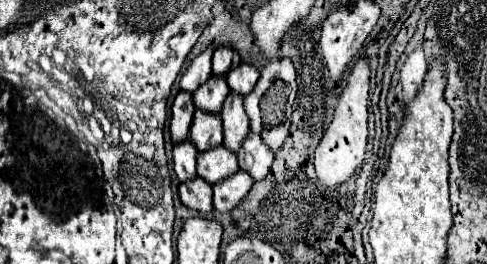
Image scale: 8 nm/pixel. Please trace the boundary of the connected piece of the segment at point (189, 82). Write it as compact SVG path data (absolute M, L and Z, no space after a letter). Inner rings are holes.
M207 48L191 62L191 66L181 76L181 82L179 82L183 92L195 92L201 84L205 84L211 78L211 54L213 54L213 48Z

